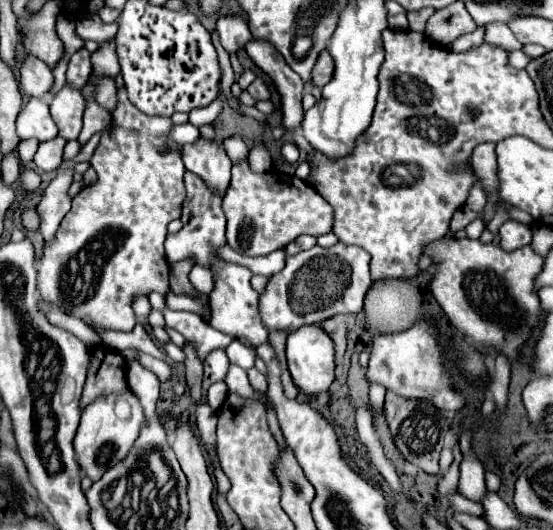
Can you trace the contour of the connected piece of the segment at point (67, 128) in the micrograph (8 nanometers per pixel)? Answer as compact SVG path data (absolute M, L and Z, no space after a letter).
M64 85L52 99L50 111L52 117L60 129L60 137L66 141L78 139L80 129L82 129L82 115L86 109L86 101L80 93L80 89L72 89Z

